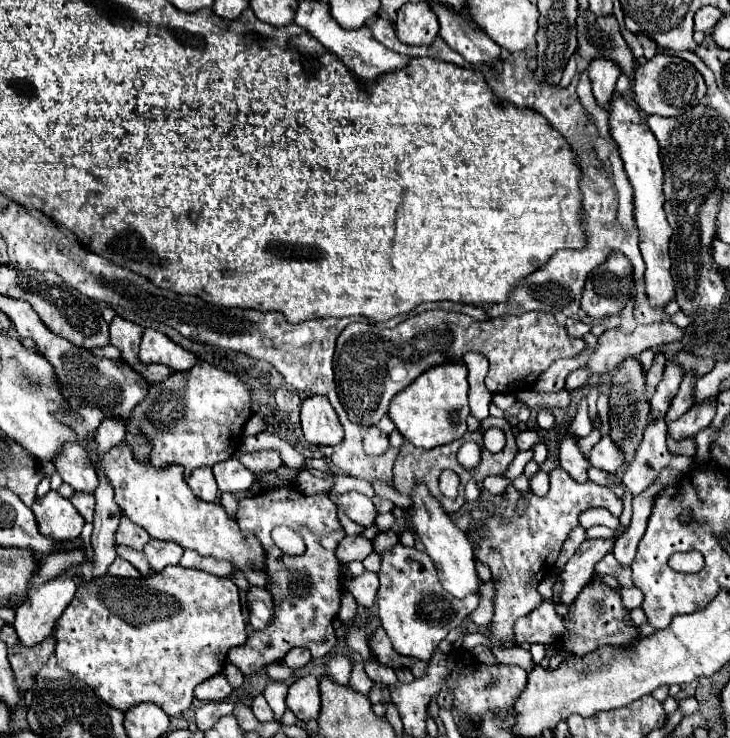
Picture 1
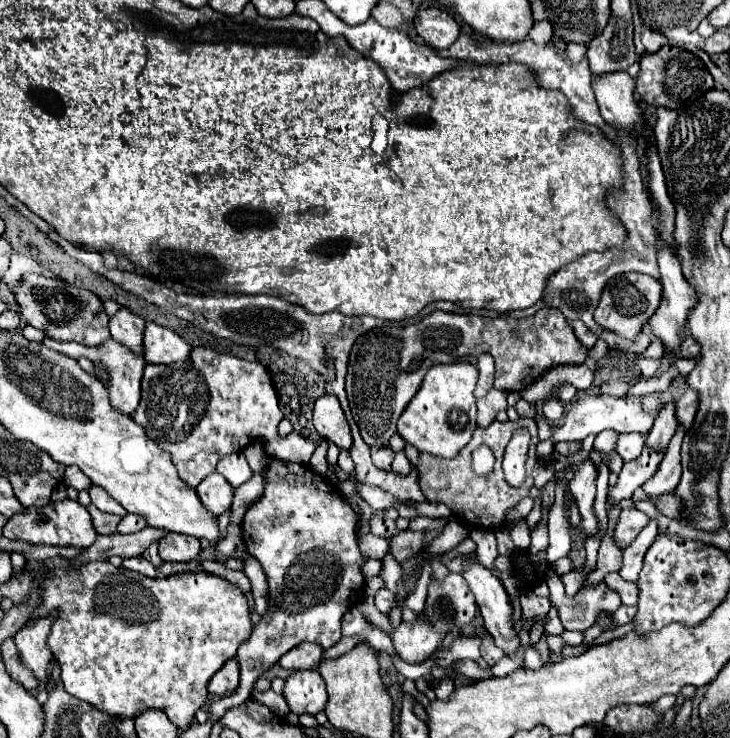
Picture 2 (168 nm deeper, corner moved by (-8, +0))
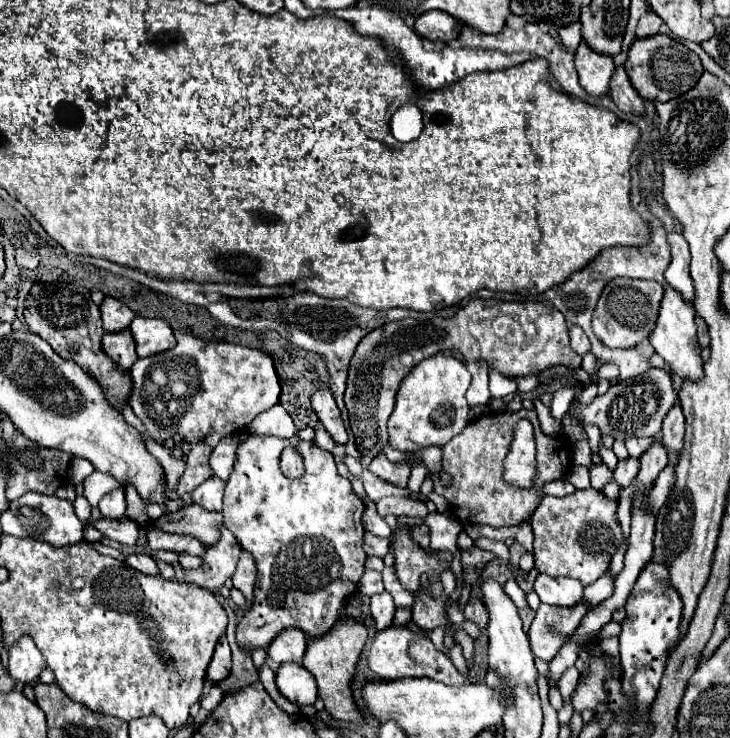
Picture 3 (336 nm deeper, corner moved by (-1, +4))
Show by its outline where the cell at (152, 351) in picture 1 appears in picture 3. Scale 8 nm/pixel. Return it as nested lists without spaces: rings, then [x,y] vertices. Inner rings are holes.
[[[135,317],[133,323],[129,325],[133,339],[137,343],[137,355],[139,357],[149,357],[155,353],[163,353],[171,347],[175,347],[175,337],[165,319],[145,319],[145,317]]]

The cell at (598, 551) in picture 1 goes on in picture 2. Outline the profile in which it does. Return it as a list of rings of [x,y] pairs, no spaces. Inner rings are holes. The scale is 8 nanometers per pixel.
[[[636,507],[622,509],[620,521],[618,521],[616,531],[614,531],[614,543],[630,545],[638,537],[638,533],[648,525],[648,521],[650,521],[650,517],[642,511],[638,511]]]

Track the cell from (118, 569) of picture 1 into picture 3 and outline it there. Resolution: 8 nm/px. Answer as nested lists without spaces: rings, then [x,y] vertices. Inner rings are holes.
[[[145,553],[129,555],[129,557],[125,559],[125,563],[127,563],[127,565],[131,565],[133,569],[137,569],[137,571],[145,573],[145,575],[157,575],[157,573],[159,573],[159,569],[157,569],[155,561],[153,561],[149,555],[145,555]]]

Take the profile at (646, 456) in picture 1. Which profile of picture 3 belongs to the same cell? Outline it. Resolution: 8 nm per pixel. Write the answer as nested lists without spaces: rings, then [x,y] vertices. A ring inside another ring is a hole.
[[[635,457],[621,459],[621,461],[617,463],[615,471],[613,471],[613,473],[615,473],[615,481],[617,481],[621,487],[631,485],[633,479],[637,477],[637,473],[639,473],[639,467],[641,467],[641,463],[639,463],[639,459],[635,459]]]

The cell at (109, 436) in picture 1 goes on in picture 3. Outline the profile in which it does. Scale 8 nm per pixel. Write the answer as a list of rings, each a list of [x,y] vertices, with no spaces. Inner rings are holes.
[[[129,329],[125,333],[105,333],[101,345],[103,345],[103,353],[123,373],[129,373],[131,371],[133,363],[137,361],[137,351],[135,351],[135,341],[133,341]]]

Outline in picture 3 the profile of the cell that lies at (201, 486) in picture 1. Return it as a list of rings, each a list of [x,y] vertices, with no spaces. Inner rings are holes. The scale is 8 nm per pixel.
[[[209,477],[207,481],[203,481],[197,489],[193,489],[189,495],[193,499],[193,503],[201,505],[207,511],[221,511],[223,507],[223,489],[225,483],[219,477]]]

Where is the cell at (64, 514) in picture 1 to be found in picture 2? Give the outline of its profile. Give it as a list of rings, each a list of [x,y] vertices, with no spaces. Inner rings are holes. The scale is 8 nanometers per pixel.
[[[72,499],[48,503],[44,507],[26,507],[24,513],[16,513],[8,519],[2,533],[8,539],[20,539],[26,543],[36,543],[36,545],[44,543],[44,545],[62,545],[62,547],[72,545],[80,549],[90,547],[96,539],[94,527],[90,525],[90,513],[86,511],[86,507],[82,507],[78,501]]]

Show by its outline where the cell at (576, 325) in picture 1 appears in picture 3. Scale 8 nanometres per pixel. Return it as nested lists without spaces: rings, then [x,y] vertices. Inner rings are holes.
[[[573,325],[569,329],[569,337],[571,337],[571,347],[579,353],[579,355],[585,355],[589,351],[589,339],[585,335],[583,329],[579,329],[577,325]]]

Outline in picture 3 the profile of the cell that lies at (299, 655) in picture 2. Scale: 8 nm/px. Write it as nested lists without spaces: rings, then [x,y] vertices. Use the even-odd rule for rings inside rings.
[[[285,629],[285,633],[281,633],[273,641],[271,649],[267,649],[267,655],[275,663],[285,663],[285,661],[301,663],[305,649],[307,649],[307,635],[299,633],[299,629]]]

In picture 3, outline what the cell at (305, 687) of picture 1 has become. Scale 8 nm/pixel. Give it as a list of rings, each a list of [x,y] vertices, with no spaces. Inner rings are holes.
[[[283,663],[277,671],[277,689],[291,703],[303,707],[317,701],[317,683],[299,663]]]

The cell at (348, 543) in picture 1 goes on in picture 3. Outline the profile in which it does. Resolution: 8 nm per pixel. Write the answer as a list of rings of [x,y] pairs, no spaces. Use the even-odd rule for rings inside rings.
[[[365,533],[363,537],[363,551],[367,555],[377,555],[377,557],[385,557],[389,551],[389,539],[381,539],[377,535]]]

